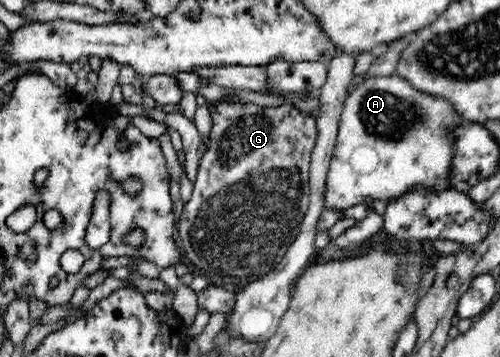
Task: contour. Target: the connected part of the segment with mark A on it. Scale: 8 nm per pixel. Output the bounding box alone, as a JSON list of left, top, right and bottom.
[323,73,464,212]

